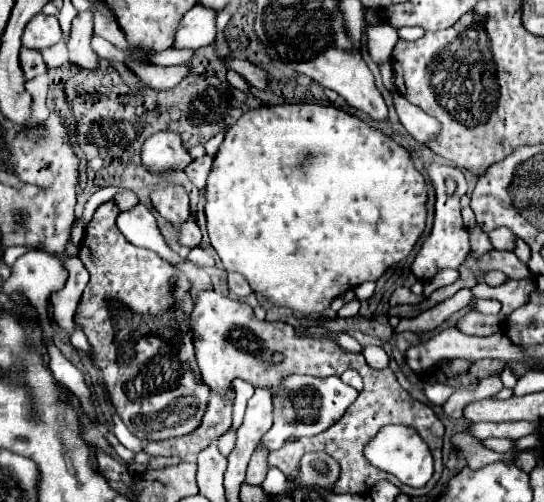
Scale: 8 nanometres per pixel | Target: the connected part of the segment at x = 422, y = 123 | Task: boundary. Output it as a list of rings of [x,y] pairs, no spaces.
[[[394,93],[394,107],[398,111],[400,123],[406,127],[406,131],[422,145],[428,141],[434,141],[440,133],[440,121],[428,113],[424,113],[420,107],[406,101],[400,93]]]

